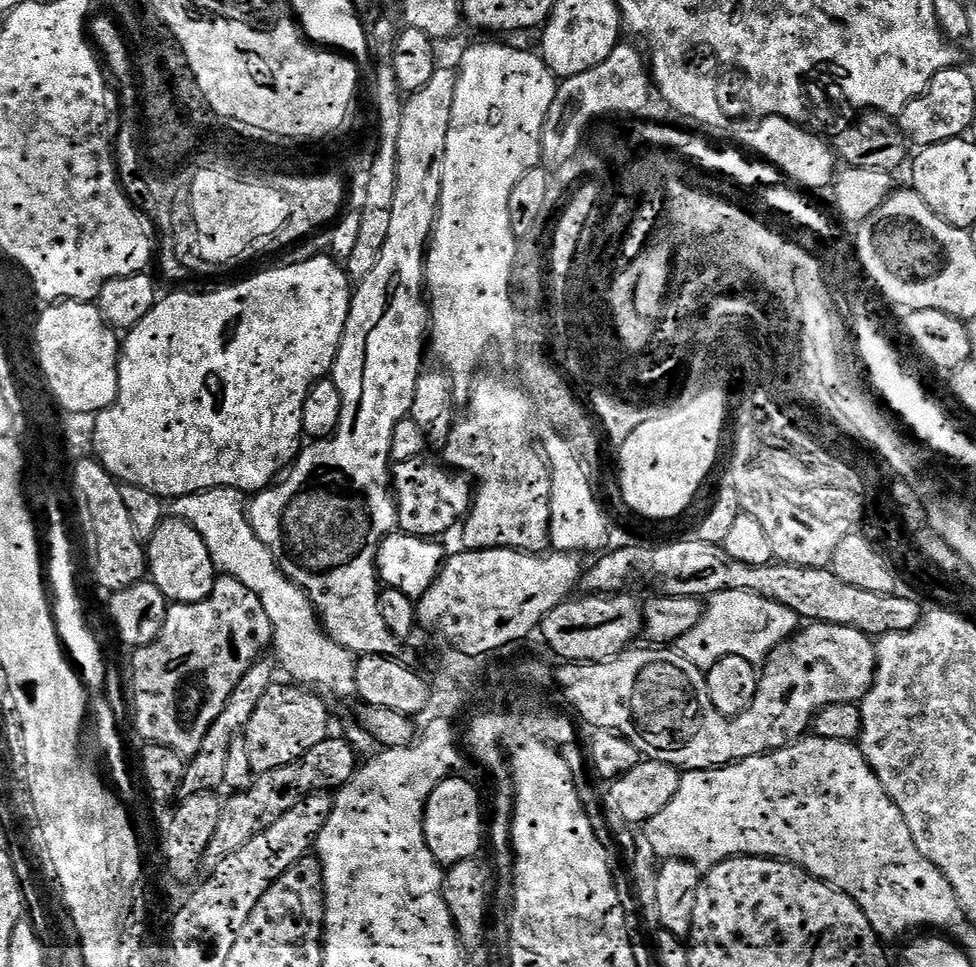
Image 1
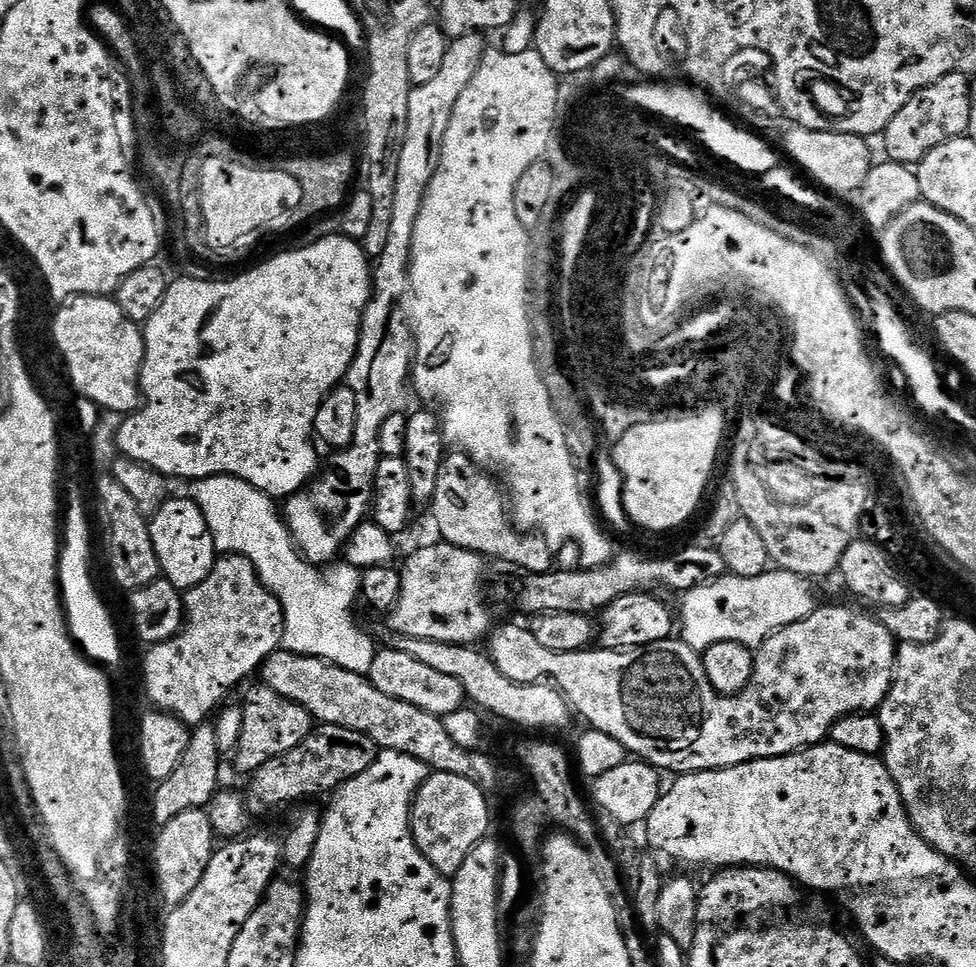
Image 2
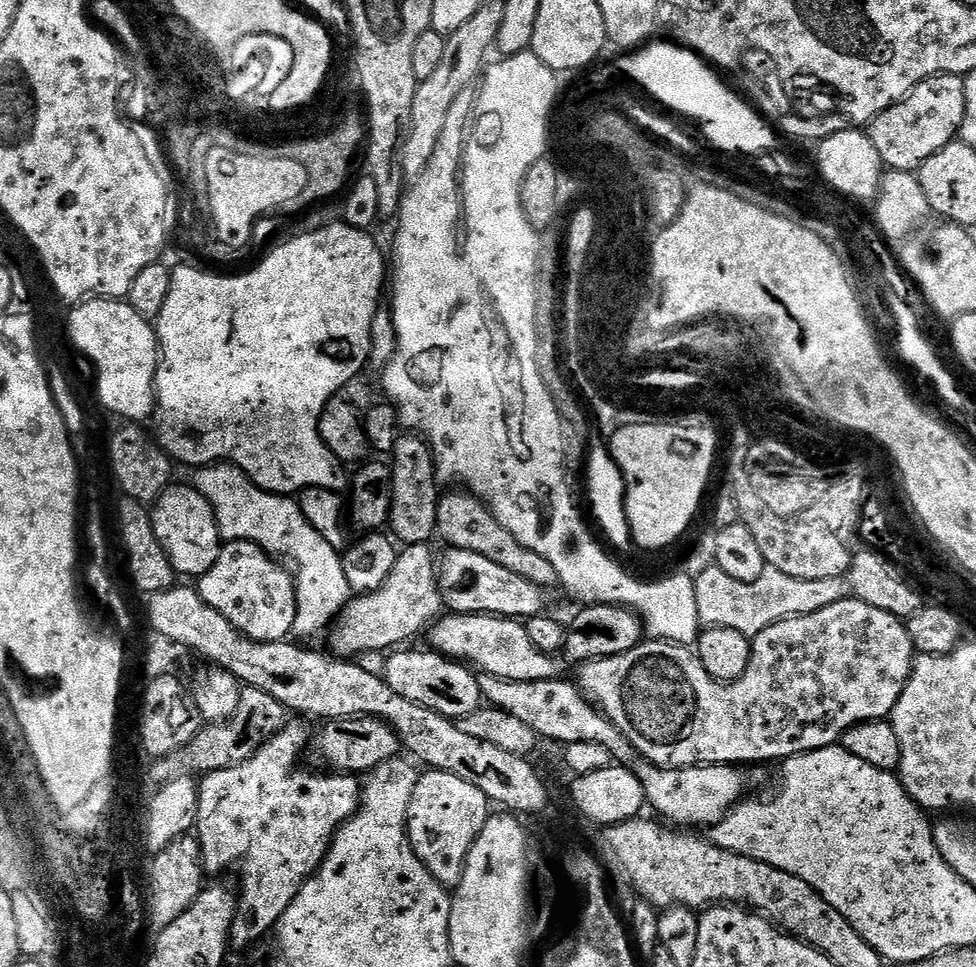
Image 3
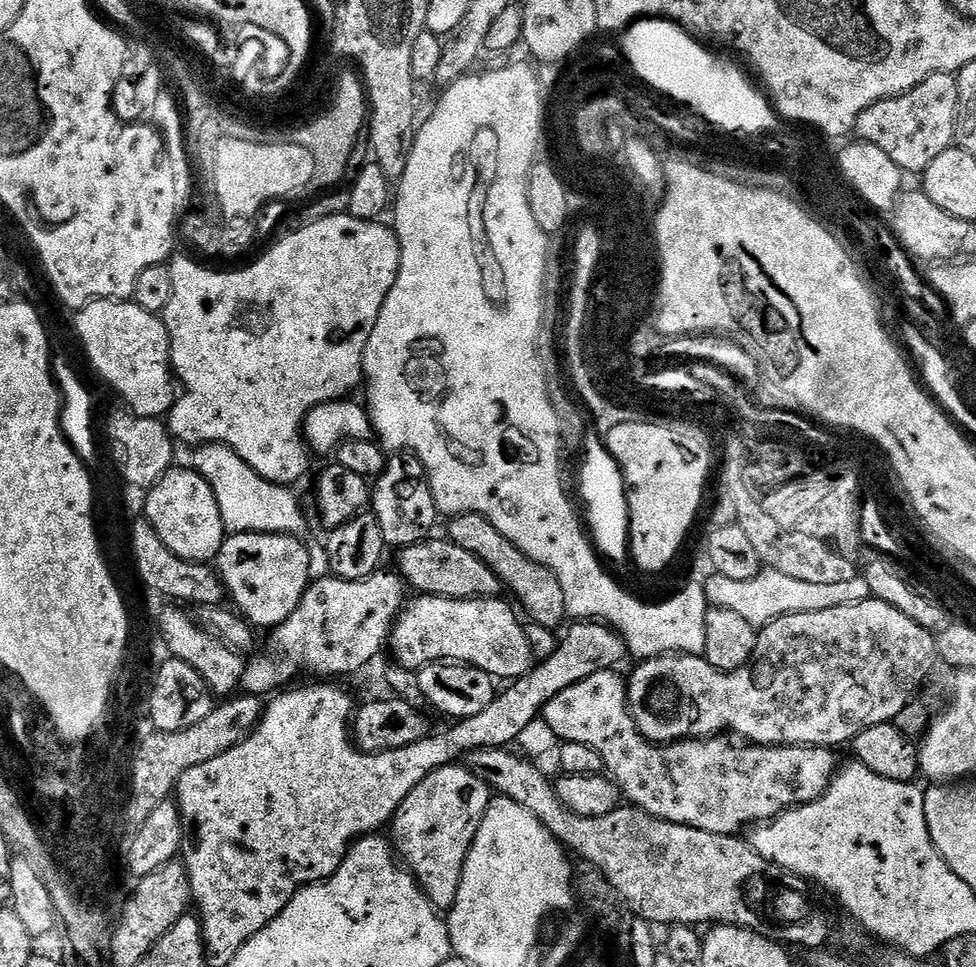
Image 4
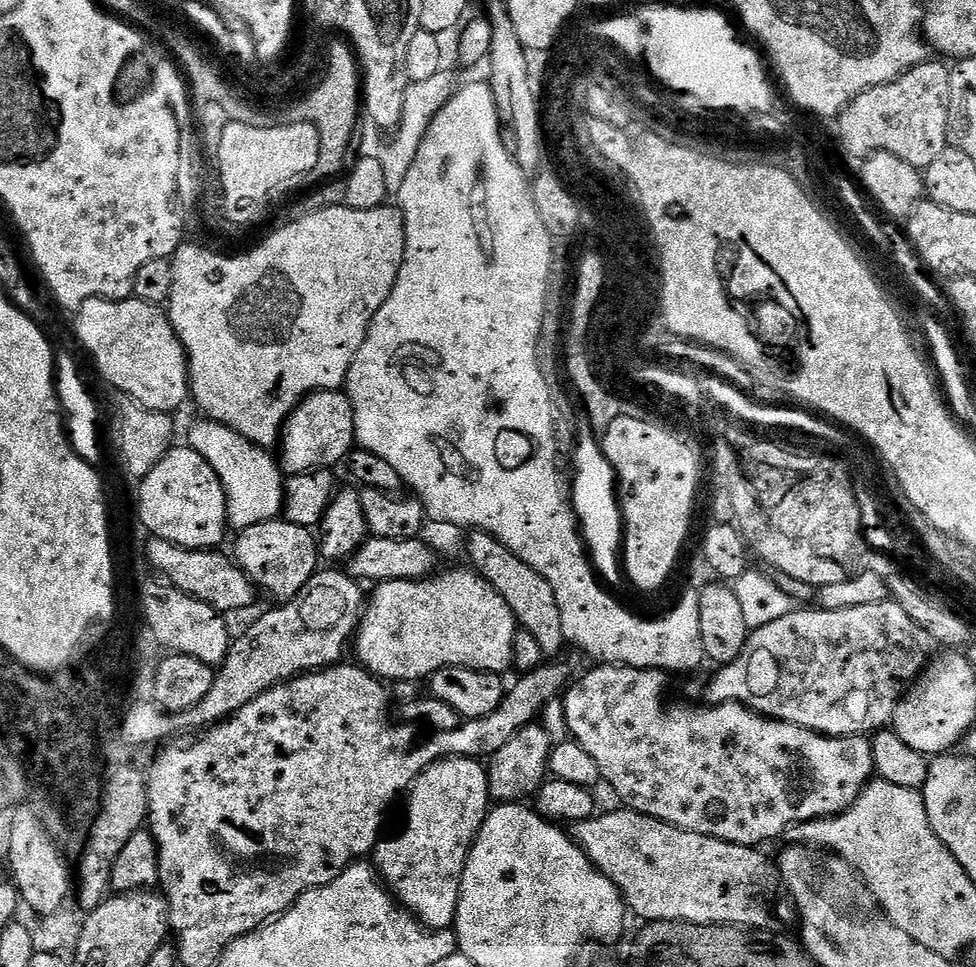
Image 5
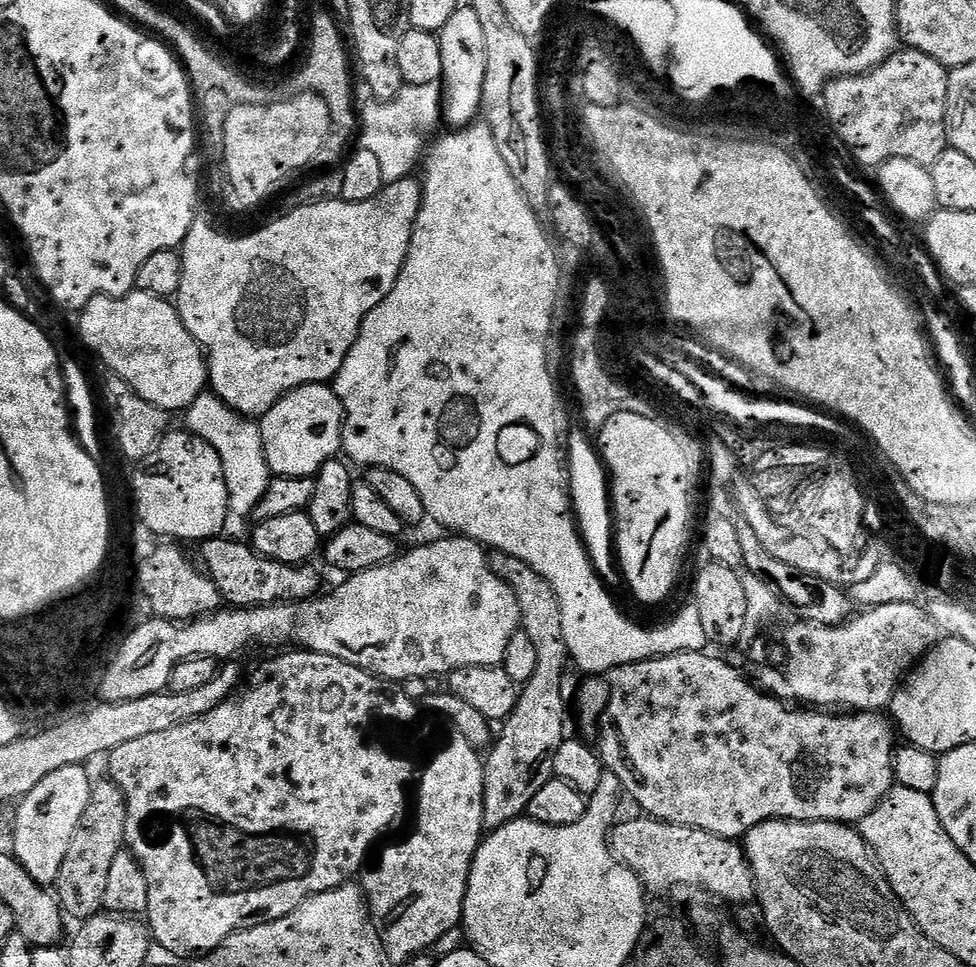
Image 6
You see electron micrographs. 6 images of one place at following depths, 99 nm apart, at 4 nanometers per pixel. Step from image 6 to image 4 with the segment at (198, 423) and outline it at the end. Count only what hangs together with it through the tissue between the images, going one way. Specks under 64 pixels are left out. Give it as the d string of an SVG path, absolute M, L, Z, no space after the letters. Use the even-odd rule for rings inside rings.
M201 444L189 452L192 453L186 460L187 467L202 474L202 478L210 482L214 498L218 498L218 510L222 514L225 533L269 532L297 538L305 535L304 512L291 487L262 478L225 444Z

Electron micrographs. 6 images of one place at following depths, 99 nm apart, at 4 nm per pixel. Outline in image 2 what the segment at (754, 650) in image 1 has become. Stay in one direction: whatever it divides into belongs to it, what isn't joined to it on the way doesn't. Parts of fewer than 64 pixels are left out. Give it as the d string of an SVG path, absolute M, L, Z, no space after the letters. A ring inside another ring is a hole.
M769 570L758 574L754 578L742 578L725 574L714 582L694 586L694 590L683 593L679 597L680 612L678 608L678 636L686 646L690 646L701 654L714 642L738 642L750 649L757 649L764 639L772 636L780 628L790 626L794 622L802 622L802 618L810 618L818 607L816 596L812 593L811 579L799 576L793 572L783 570Z

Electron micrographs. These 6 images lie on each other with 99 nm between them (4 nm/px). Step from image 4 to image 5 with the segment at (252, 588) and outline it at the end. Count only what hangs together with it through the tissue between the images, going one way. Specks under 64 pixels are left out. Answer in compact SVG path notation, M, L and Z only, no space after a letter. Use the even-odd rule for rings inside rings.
M283 518L258 522L249 528L239 529L236 540L234 559L240 569L252 579L257 589L269 592L273 601L287 602L310 582L310 578L318 570L316 563L321 563L322 557L318 547L317 537L313 529L294 526L294 522Z

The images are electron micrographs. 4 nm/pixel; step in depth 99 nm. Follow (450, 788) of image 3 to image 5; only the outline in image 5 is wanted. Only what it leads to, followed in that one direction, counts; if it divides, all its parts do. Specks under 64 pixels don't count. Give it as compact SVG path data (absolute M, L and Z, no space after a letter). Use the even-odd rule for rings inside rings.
M449 756L437 760L421 772L407 793L408 825L401 836L393 840L381 839L374 849L374 867L382 877L393 897L429 930L448 930L455 925L456 911L460 901L460 887L466 870L472 843L480 832L490 811L488 795L488 773L479 760L468 760L465 756Z

